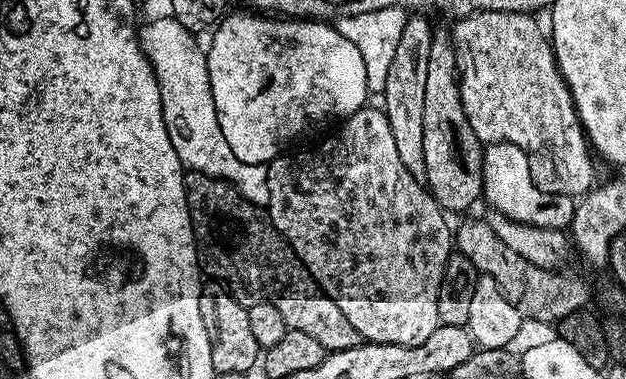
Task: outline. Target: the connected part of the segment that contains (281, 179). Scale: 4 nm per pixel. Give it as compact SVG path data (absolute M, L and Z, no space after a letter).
M368 104L358 110L354 116L346 119L338 127L332 138L327 138L316 150L307 150L304 154L284 153L273 159L267 166L267 183L269 184L269 217L271 223L281 232L281 236L293 248L293 252L305 264L305 268L313 276L313 280L341 308L345 320L357 328L360 339L381 344L397 344L398 346L416 346L425 344L429 336L441 325L438 316L438 290L445 272L446 260L453 253L453 230L447 227L448 215L433 200L426 185L419 182L409 172L405 172L405 164L401 164L401 155L397 153L397 143L393 140L393 128L389 128L389 120L382 109Z

